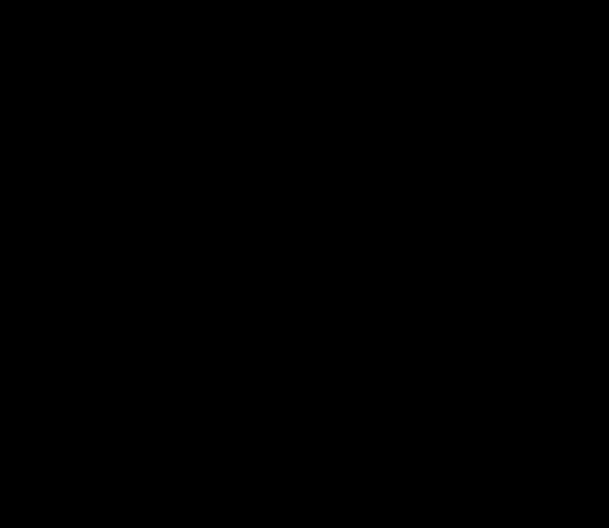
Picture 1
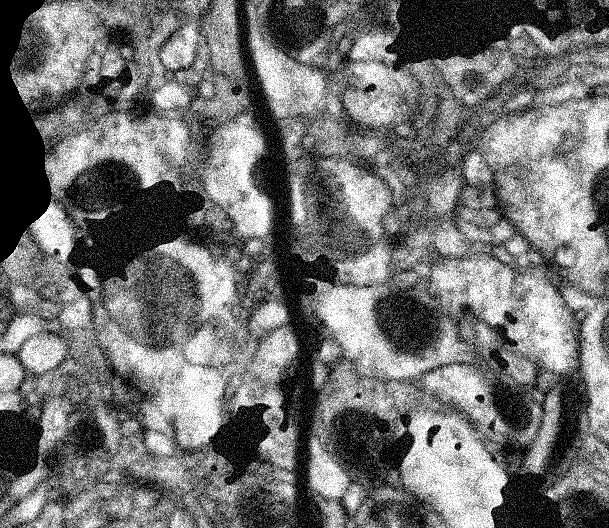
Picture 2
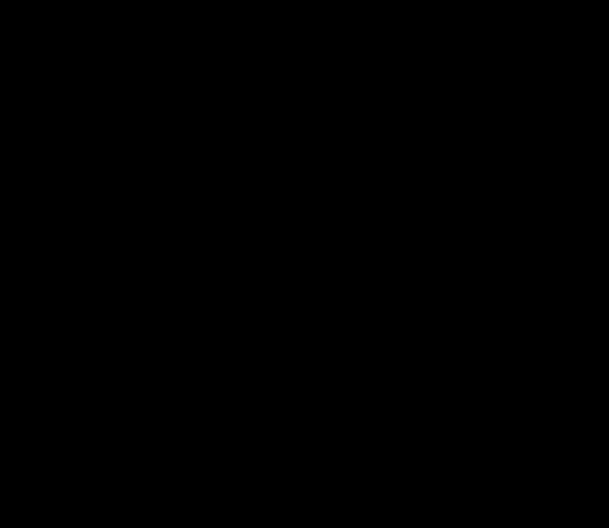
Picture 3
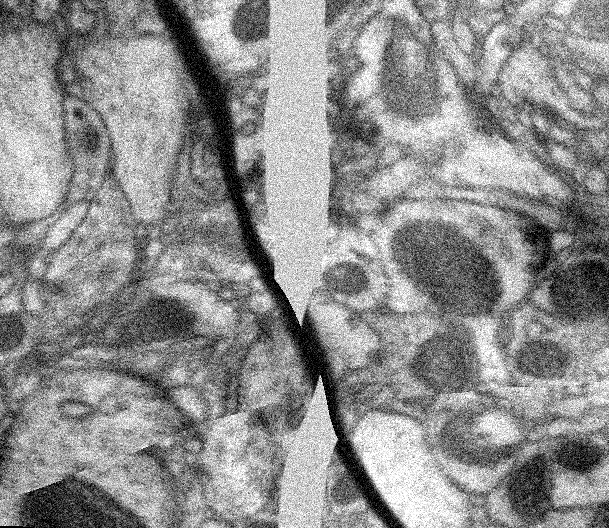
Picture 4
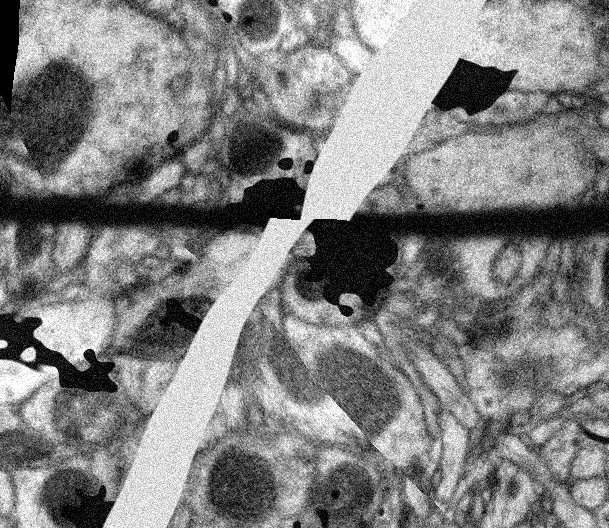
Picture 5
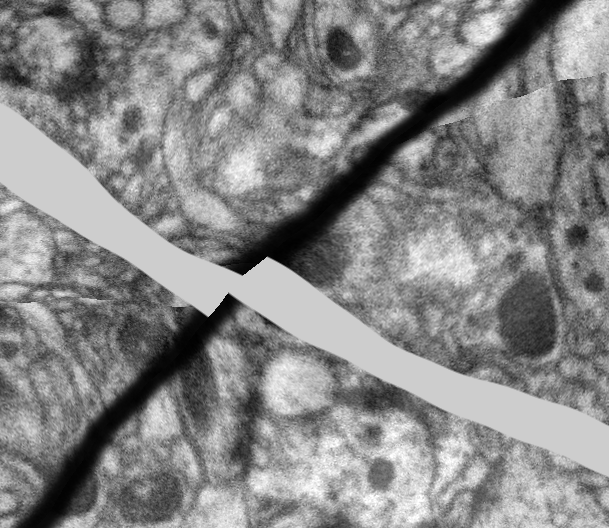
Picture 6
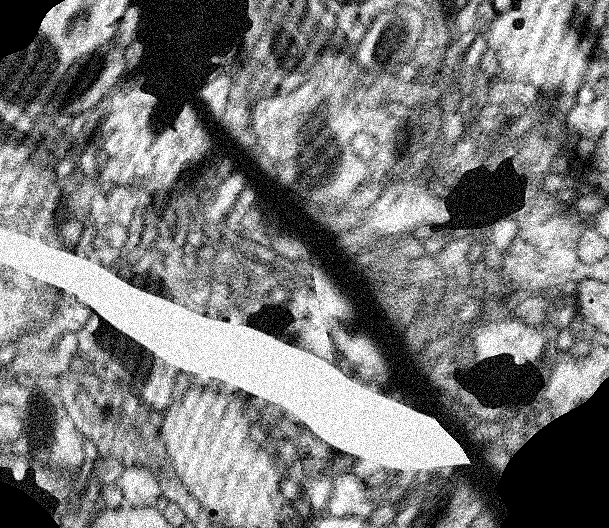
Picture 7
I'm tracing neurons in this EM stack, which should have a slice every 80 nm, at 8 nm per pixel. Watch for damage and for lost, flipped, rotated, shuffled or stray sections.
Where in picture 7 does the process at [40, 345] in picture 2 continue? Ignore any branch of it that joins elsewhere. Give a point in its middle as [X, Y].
[592, 248]

